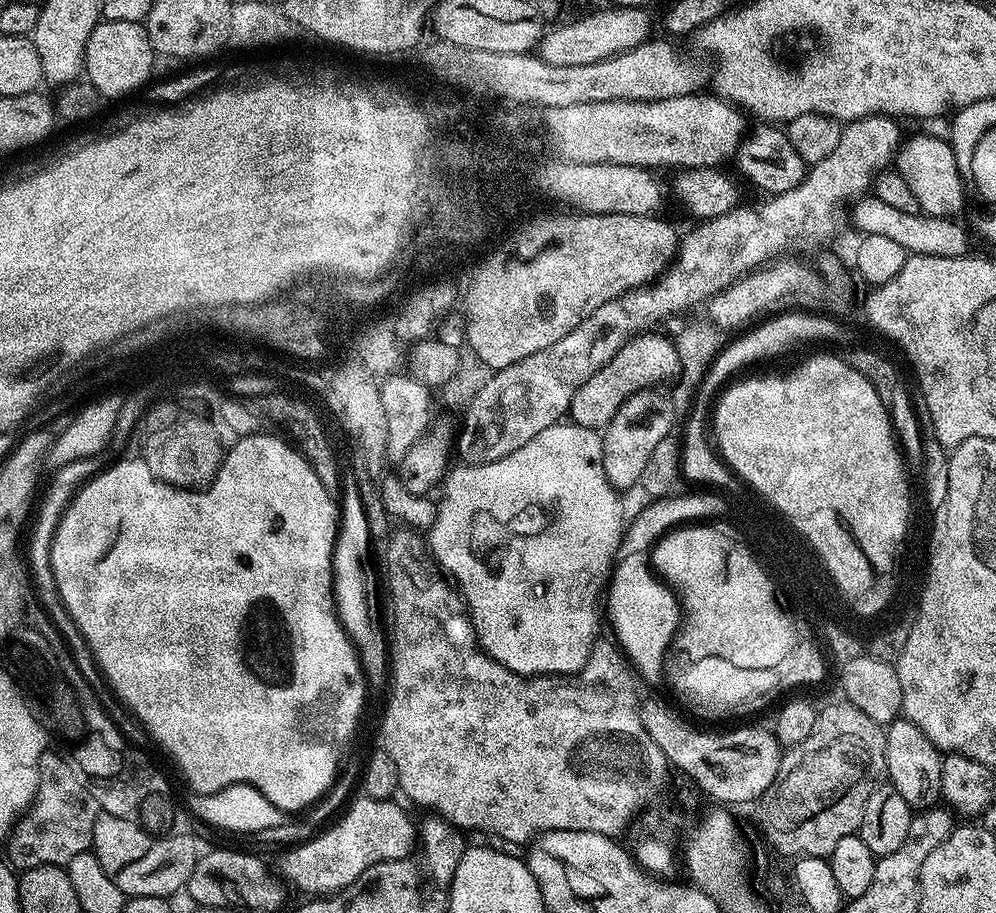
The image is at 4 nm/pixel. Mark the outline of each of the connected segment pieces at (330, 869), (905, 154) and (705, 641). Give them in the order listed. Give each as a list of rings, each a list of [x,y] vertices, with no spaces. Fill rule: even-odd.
[[[361,795],[359,797],[360,800],[353,799],[351,801],[350,807],[337,819],[336,825],[333,826],[333,828],[325,827],[323,831],[324,833],[321,834],[321,836],[313,835],[311,838],[306,839],[301,843],[299,846],[293,847],[293,852],[289,854],[288,857],[284,860],[284,872],[283,875],[287,877],[286,875],[290,876],[294,883],[297,884],[298,887],[301,888],[304,892],[312,892],[308,894],[336,894],[339,893],[341,890],[348,888],[350,885],[352,885],[358,877],[360,877],[360,873],[363,869],[369,868],[372,864],[381,864],[384,860],[408,860],[409,857],[411,857],[412,847],[417,847],[418,844],[418,828],[417,825],[414,823],[412,825],[412,820],[410,817],[407,816],[406,813],[403,812],[402,809],[399,808],[398,805],[396,805],[396,802],[393,802],[392,800],[372,800],[370,797],[366,795]]]
[[[912,136],[903,144],[904,141],[895,153],[894,168],[906,186],[910,186],[920,212],[925,216],[955,217],[955,212],[964,204],[964,188],[960,185],[960,168],[949,141],[936,136]]]
[[[680,526],[675,530],[669,531],[656,541],[650,552],[650,564],[657,577],[665,585],[671,587],[680,605],[682,619],[678,625],[678,648],[680,644],[681,650],[688,655],[687,659],[689,661],[701,660],[702,658],[726,658],[726,662],[734,662],[734,666],[746,666],[750,670],[762,670],[766,666],[778,666],[778,662],[782,662],[790,654],[798,641],[798,638],[786,629],[786,621],[784,621],[783,616],[777,614],[776,604],[770,599],[768,584],[762,582],[758,569],[752,564],[752,559],[745,554],[742,546],[735,544],[734,538],[720,536],[718,535],[718,530],[702,530],[698,526]]]

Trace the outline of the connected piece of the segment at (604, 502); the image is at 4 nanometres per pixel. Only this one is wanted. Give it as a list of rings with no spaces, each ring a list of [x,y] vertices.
[[[561,422],[534,434],[526,446],[518,446],[514,454],[506,454],[489,464],[469,463],[469,468],[460,468],[443,481],[444,497],[439,497],[436,521],[427,533],[426,543],[436,561],[451,576],[462,593],[466,611],[476,632],[480,647],[493,656],[502,666],[520,676],[537,674],[575,674],[583,668],[594,646],[596,636],[596,603],[601,603],[602,593],[612,575],[614,561],[624,540],[626,519],[620,505],[621,496],[609,483],[601,468],[602,436],[595,428],[583,428],[571,422]]]

